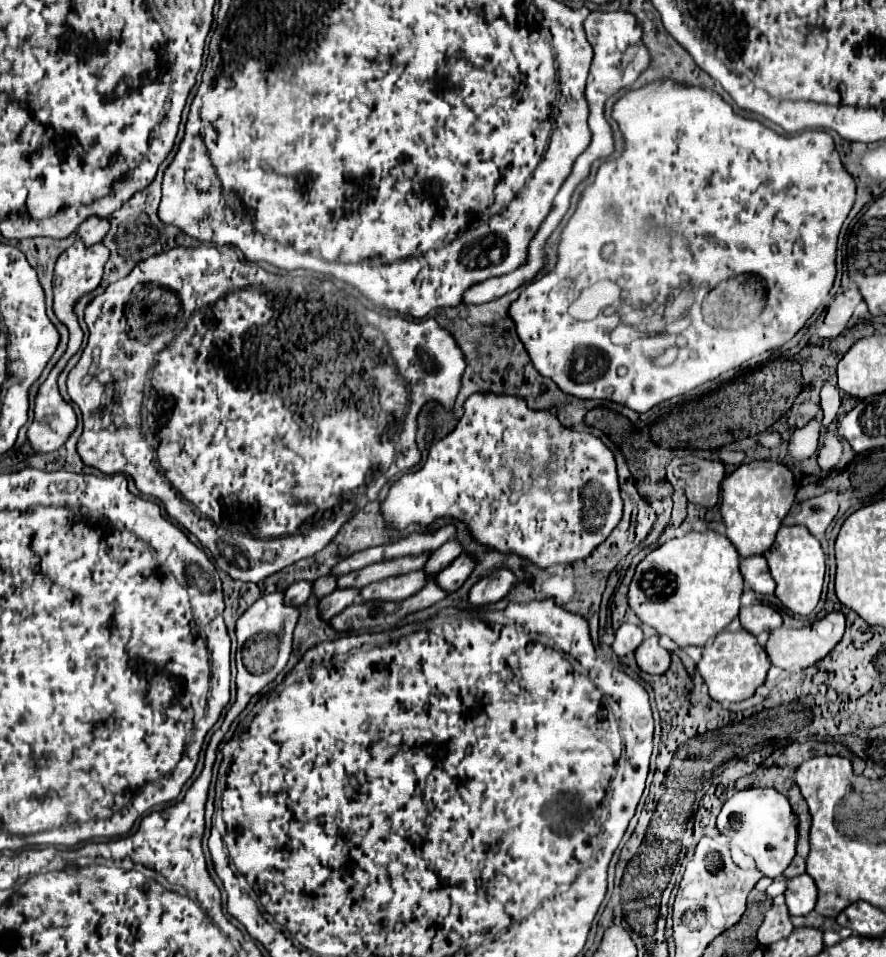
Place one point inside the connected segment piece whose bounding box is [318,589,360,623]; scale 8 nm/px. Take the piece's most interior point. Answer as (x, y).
(332, 604)

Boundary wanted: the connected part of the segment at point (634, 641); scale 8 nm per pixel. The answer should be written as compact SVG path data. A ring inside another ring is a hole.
M622 623L616 631L616 641L612 643L612 651L618 657L624 657L634 653L640 643L642 643L642 629L632 623Z

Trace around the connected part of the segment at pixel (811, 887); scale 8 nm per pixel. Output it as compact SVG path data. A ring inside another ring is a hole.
M804 873L804 875L792 877L792 879L786 879L786 877L780 877L780 879L784 879L788 883L788 889L786 889L788 913L790 915L808 915L814 909L818 897L817 887L810 879L810 875Z

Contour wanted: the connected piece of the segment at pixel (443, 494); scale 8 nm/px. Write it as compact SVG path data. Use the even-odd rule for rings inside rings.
M470 395L470 399L466 399L464 403L464 415L458 419L456 427L442 439L434 439L432 431L426 433L426 449L428 449L428 457L424 461L424 465L420 467L420 471L412 471L412 473L406 473L402 475L396 483L392 483L384 503L380 505L380 513L382 513L382 519L384 519L384 525L386 529L396 529L396 531L404 531L408 525L432 525L436 519L440 517L452 517L452 519L460 519L468 529L472 527L472 537L474 541L478 541L480 545L486 545L488 549L494 549L494 551L500 551L500 553L506 553L506 555L518 555L518 557L524 557L526 561L530 561L532 565L540 567L540 569L546 569L546 567L552 567L552 565L568 565L568 563L574 563L574 561L580 561L580 559L586 559L610 533L612 529L618 525L618 521L622 519L622 497L620 497L620 485L618 485L618 473L616 473L616 461L614 461L614 453L594 435L590 433L582 433L582 431L574 431L574 429L568 429L564 427L558 417L554 415L554 411L530 411L530 407L526 407L526 401L524 399L514 399L514 395ZM502 435L504 439L508 441L508 455L518 455L518 453L528 453L528 449L532 449L534 453L540 453L544 449L544 453L552 453L556 459L552 463L552 469L544 481L544 487L542 485L536 485L536 479L530 481L528 489L526 485L522 483L522 479L516 479L510 477L508 473L508 455L502 455Z

